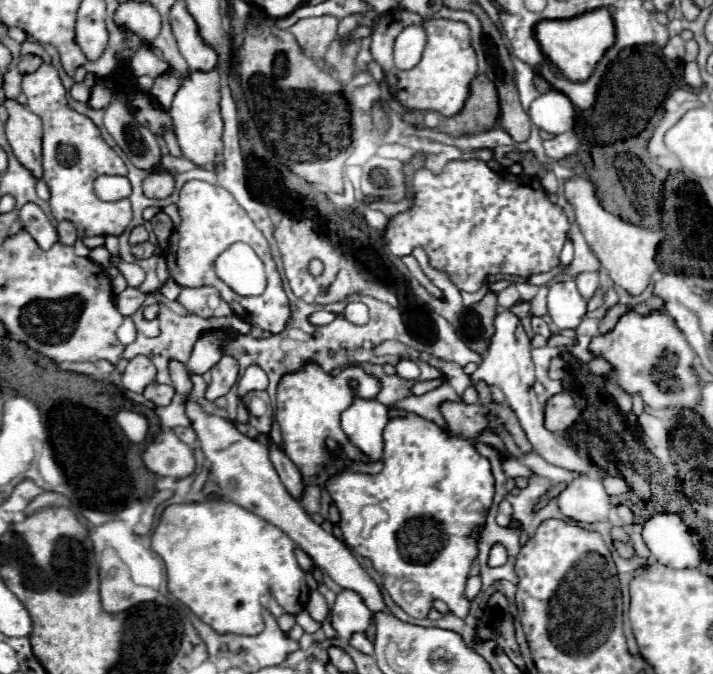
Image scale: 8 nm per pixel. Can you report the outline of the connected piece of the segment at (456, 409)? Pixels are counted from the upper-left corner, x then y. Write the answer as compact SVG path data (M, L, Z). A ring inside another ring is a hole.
M443 402L439 412L447 420L449 432L461 438L475 438L479 436L487 424L487 416L479 404L465 404L465 402Z

